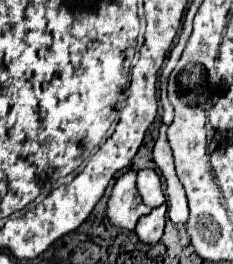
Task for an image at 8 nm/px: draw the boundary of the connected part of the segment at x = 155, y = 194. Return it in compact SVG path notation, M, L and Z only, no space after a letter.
M143 168L143 170L139 170L137 190L139 190L143 202L145 202L149 208L161 206L161 204L165 202L165 190L163 190L161 178L159 178L159 174L157 174L153 168Z

